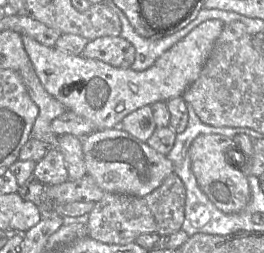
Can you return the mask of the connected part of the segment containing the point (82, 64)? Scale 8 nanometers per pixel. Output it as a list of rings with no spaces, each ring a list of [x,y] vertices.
[[[219,19],[202,22],[144,71],[117,68],[100,60],[72,55],[44,46],[27,35],[22,36],[22,42],[44,89],[67,110],[89,120],[95,130],[101,130],[119,127],[126,115],[145,105],[182,96],[199,77],[224,24]]]

